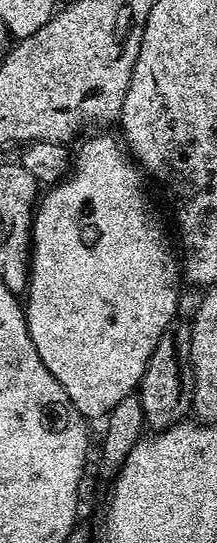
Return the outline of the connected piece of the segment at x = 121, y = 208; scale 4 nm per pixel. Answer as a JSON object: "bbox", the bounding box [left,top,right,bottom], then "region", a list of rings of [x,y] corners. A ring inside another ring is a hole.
{"bbox":[23,134,183,418],"region":[[[93,134],[90,140],[82,139],[80,143],[76,145],[75,151],[71,156],[71,167],[63,180],[56,181],[55,186],[49,193],[42,195],[40,197],[39,203],[36,205],[33,214],[33,231],[31,233],[31,259],[29,262],[29,283],[27,285],[27,297],[29,296],[29,301],[26,299],[24,301],[23,307],[25,309],[25,321],[27,322],[27,330],[31,334],[31,342],[35,342],[35,350],[39,350],[39,358],[43,358],[43,366],[47,366],[47,370],[51,370],[51,374],[59,382],[59,386],[63,386],[63,390],[67,390],[67,398],[71,398],[71,402],[76,408],[81,409],[81,413],[84,414],[86,418],[93,418],[100,414],[108,413],[109,409],[119,406],[119,401],[122,398],[132,395],[138,391],[141,379],[145,373],[145,367],[147,362],[151,358],[151,354],[155,350],[155,346],[159,342],[159,338],[163,334],[163,330],[166,325],[172,324],[175,317],[177,316],[177,299],[180,298],[183,291],[183,268],[179,263],[178,253],[169,245],[169,236],[165,233],[165,228],[163,225],[157,221],[157,216],[153,213],[153,208],[149,205],[149,196],[145,193],[146,181],[143,179],[143,172],[140,167],[135,163],[132,156],[129,155],[128,151],[123,147],[122,141],[118,139],[116,135],[113,136],[101,136],[105,134]]]}

